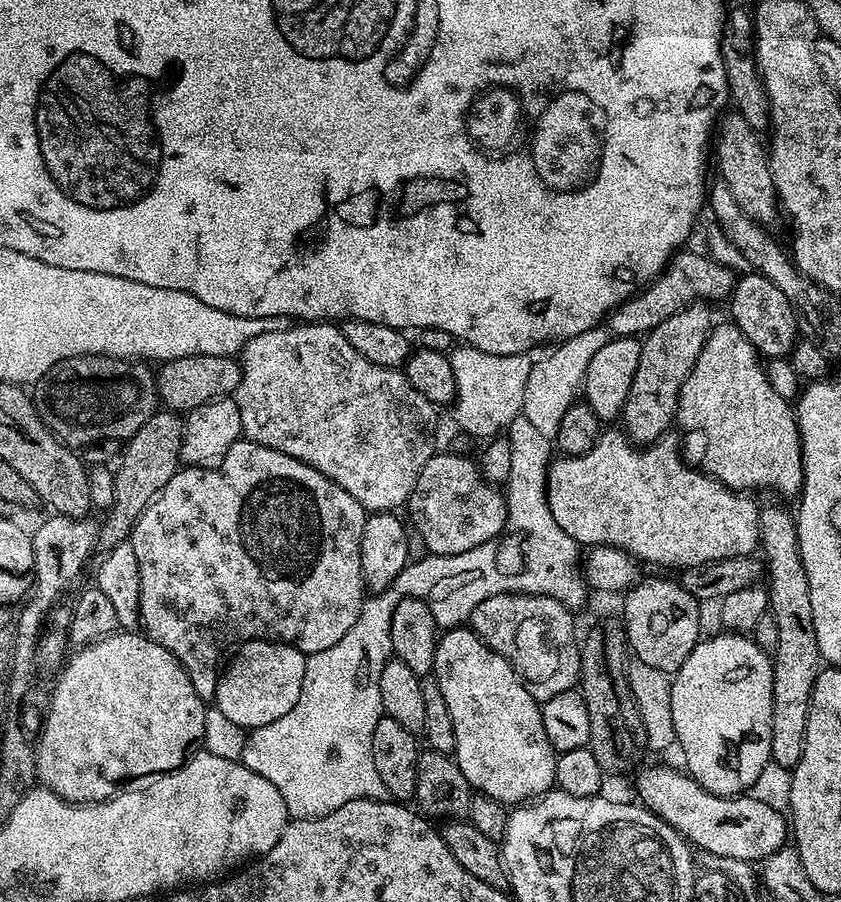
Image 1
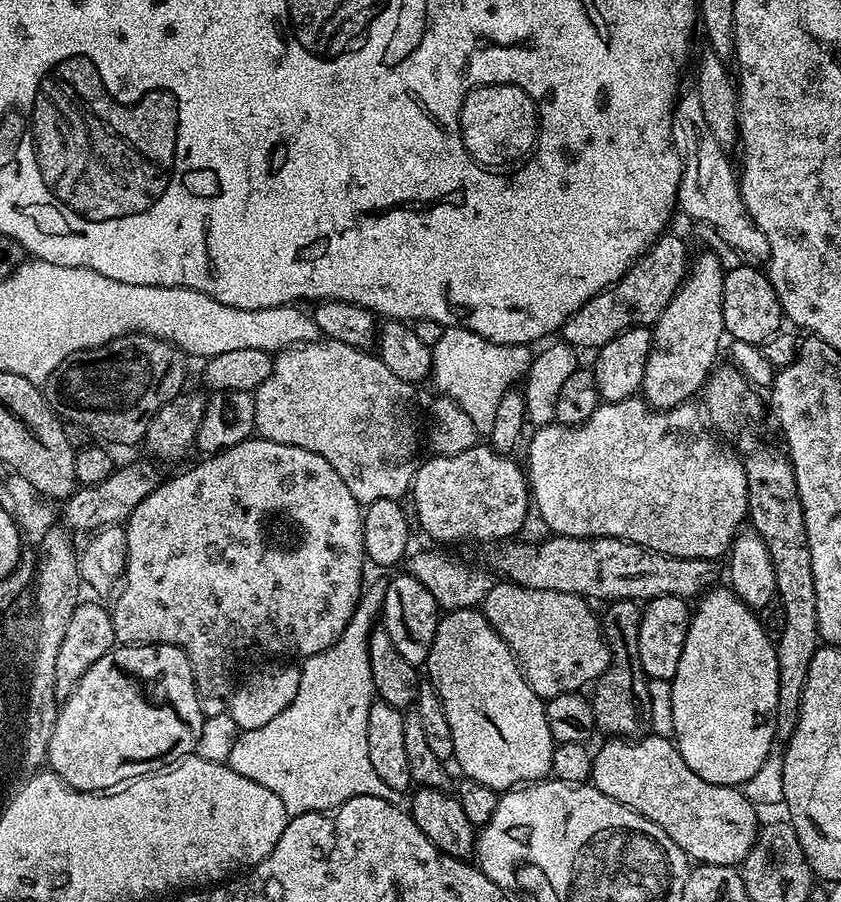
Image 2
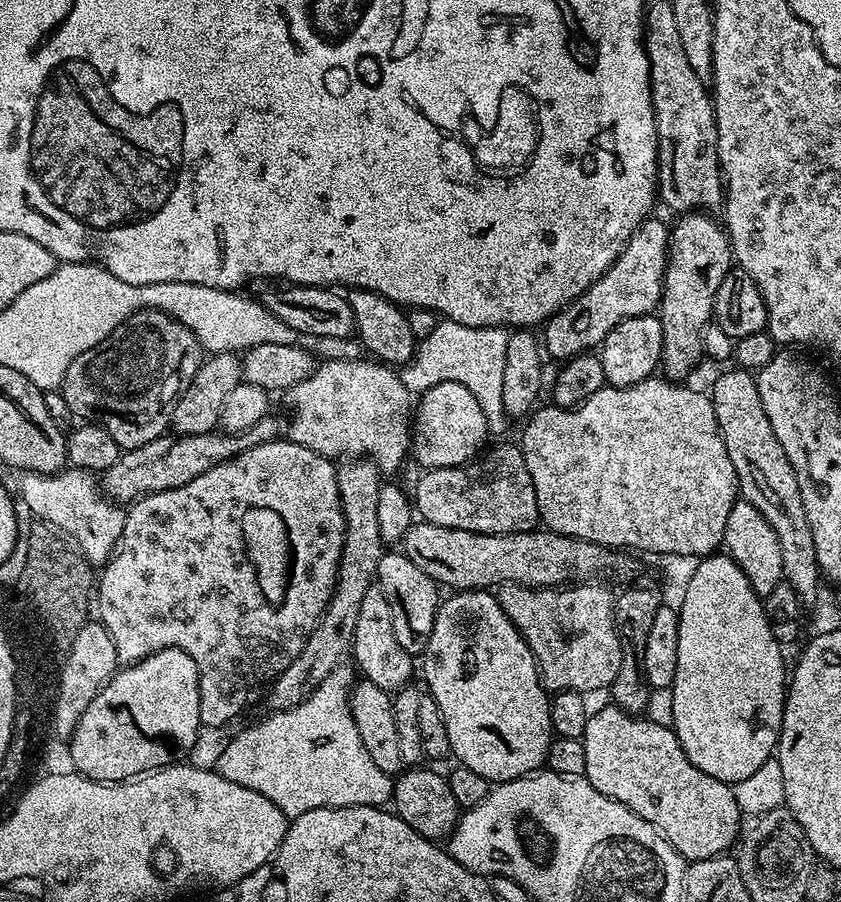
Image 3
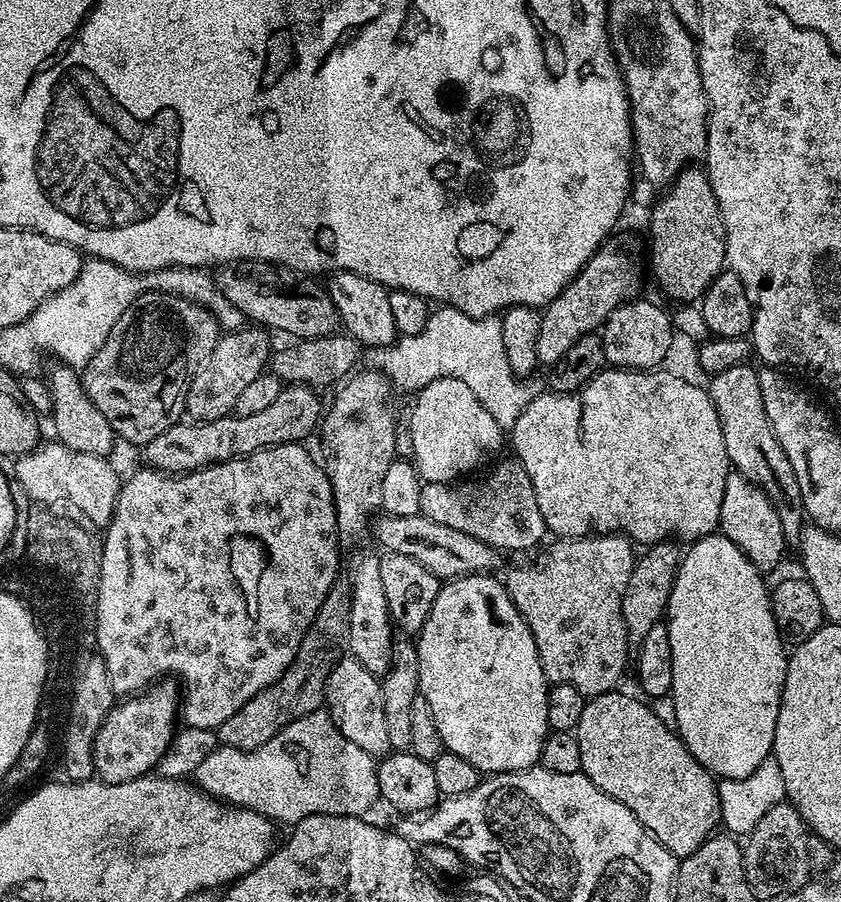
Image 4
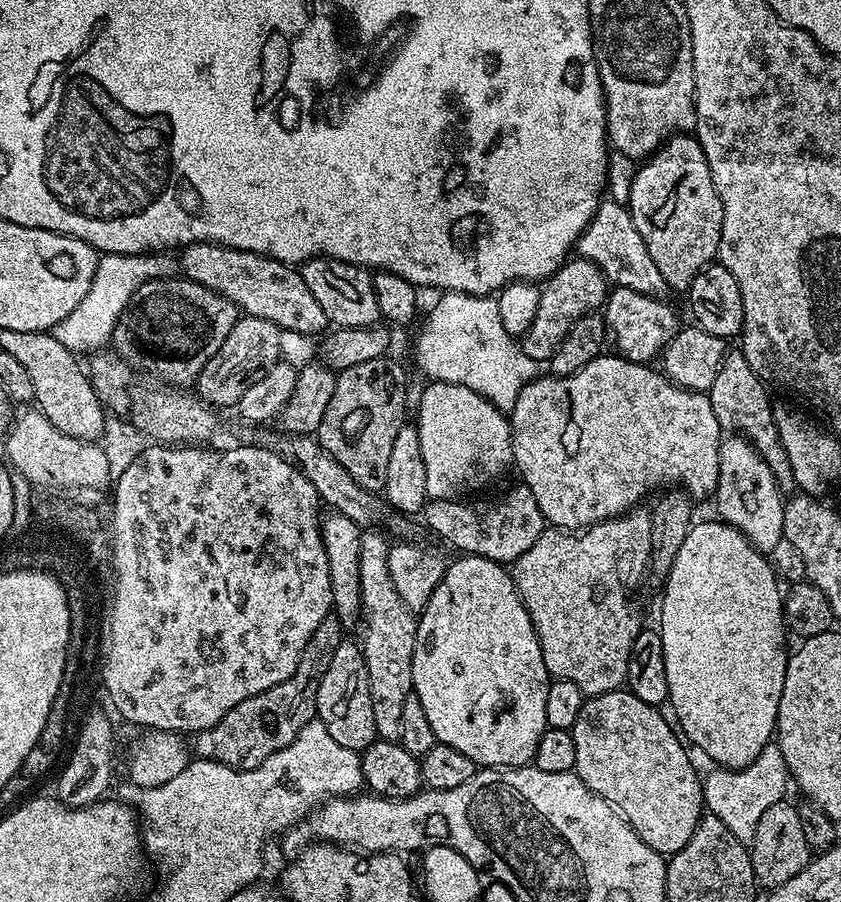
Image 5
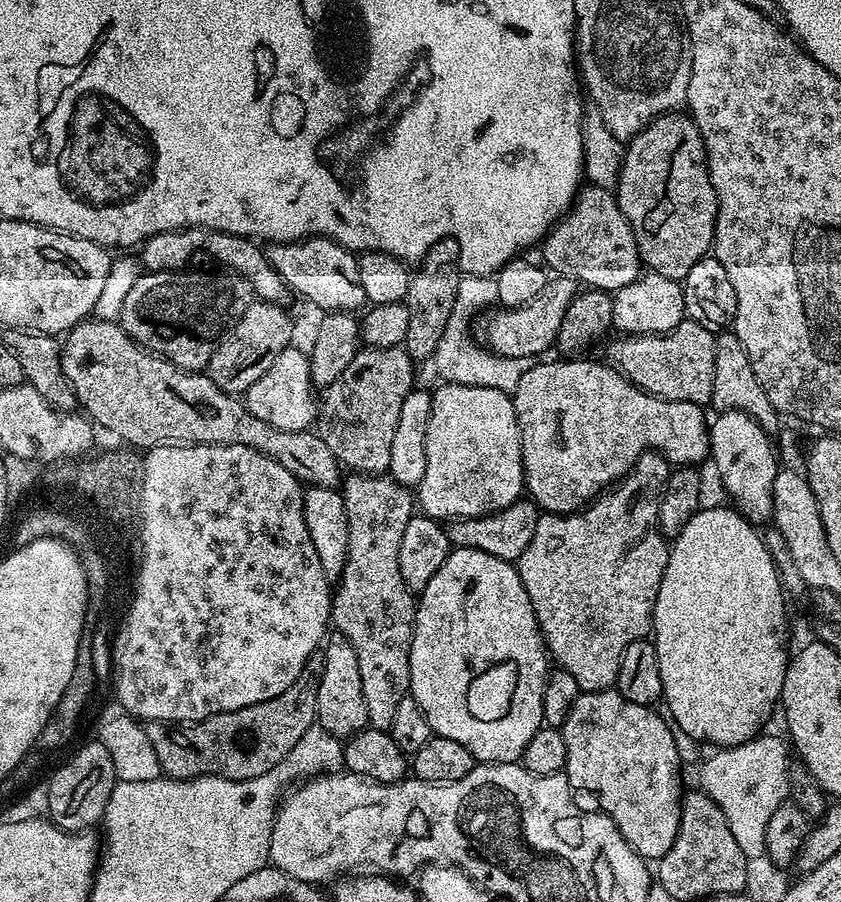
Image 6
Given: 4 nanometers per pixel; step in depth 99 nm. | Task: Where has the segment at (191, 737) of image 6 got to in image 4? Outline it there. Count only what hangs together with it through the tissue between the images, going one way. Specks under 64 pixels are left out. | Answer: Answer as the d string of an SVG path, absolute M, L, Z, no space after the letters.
M344 578L337 579L326 598L322 598L322 606L318 606L318 614L314 614L314 622L310 622L298 646L298 654L294 654L294 662L290 662L287 670L273 684L266 686L266 690L254 694L254 698L250 698L250 702L246 702L242 710L230 714L230 718L222 722L218 729L221 745L249 752L270 742L270 738L274 738L274 734L278 734L290 722L311 712L321 711L326 678L330 678L330 670L334 670L348 646L351 601L349 581Z

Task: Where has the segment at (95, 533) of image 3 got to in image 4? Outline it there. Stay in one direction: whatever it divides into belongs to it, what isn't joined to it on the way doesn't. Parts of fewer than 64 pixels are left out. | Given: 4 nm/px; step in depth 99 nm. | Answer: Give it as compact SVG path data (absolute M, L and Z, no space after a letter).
M59 442L51 443L37 446L34 451L28 452L15 461L16 476L14 472L14 480L18 488L18 483L20 483L19 491L24 496L31 493L32 496L43 497L44 499L52 498L54 504L61 504L62 502L66 511L74 511L76 515L80 516L81 521L87 522L89 525L107 526L112 521L112 515L116 509L116 495L120 493L122 483L122 476L119 476L112 469L111 463L113 461L94 454L78 454L78 450L70 450L66 445Z

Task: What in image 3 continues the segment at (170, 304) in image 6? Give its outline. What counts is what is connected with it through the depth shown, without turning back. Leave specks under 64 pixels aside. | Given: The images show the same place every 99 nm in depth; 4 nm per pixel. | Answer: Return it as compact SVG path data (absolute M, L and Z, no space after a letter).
M142 308L119 324L107 342L78 354L78 358L70 362L58 391L73 417L99 424L118 442L121 450L127 450L146 446L146 442L154 442L154 438L169 431L176 399L194 378L201 363L200 343L189 328L156 308Z

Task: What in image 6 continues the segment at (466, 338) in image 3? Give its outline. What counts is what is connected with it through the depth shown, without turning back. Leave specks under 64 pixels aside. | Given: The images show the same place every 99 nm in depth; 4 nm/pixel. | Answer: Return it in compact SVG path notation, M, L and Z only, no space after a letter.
M461 275L452 313L449 321L446 322L445 332L438 342L434 355L436 372L441 376L439 378L441 381L449 384L461 384L462 386L486 386L510 394L518 386L522 374L526 374L526 370L532 368L533 358L506 358L505 356L499 356L496 352L488 351L487 347L477 343L474 336L474 341L472 341L472 336L468 333L468 327L471 326L472 319L474 319L474 324L477 317L485 310L491 309L497 301L498 282L495 276Z

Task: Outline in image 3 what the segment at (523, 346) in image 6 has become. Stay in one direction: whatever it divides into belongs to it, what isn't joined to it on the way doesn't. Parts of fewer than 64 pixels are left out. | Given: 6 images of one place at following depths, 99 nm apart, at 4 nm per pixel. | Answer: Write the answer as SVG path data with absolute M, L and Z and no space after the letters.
M655 218L642 221L610 270L606 270L602 278L593 282L577 300L567 304L562 311L554 313L546 321L542 328L543 351L549 357L552 355L556 362L563 362L581 352L599 349L606 334L610 334L618 322L626 322L626 318L653 315L659 309L660 295L664 289L669 235L667 223L664 225Z

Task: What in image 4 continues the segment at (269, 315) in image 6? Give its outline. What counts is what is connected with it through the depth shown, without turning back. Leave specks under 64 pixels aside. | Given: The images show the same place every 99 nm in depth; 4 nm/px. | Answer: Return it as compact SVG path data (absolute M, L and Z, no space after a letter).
M245 326L221 335L210 358L188 383L186 412L193 421L213 420L235 413L238 394L242 394L242 389L254 382L254 378L265 375L269 367L274 347L268 336L271 336L269 329L263 326Z

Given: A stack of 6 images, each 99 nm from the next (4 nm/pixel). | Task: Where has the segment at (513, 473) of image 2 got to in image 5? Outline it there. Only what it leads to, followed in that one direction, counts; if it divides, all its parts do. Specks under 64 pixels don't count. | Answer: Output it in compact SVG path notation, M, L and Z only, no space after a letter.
M522 482L517 488L512 488L501 500L480 500L477 504L464 504L463 499L458 500L428 500L422 509L422 517L428 523L432 532L437 532L448 544L457 548L457 553L469 556L481 556L487 560L496 560L499 564L508 566L517 560L530 546L534 546L537 538L544 533L546 521L544 515L538 510L538 502L534 502L534 494Z

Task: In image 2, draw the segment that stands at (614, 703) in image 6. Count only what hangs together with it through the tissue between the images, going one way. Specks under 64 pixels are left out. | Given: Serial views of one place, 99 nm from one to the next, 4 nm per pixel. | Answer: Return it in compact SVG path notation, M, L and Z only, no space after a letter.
M649 734L643 738L608 738L603 741L605 744L600 749L595 749L592 757L592 778L591 785L598 789L602 794L606 794L606 798L614 798L622 806L633 808L635 812L640 812L650 822L654 822L662 830L666 830L666 834L680 847L685 856L693 861L702 864L726 864L729 866L743 865L746 854L750 854L750 850L756 844L758 835L758 823L756 824L757 805L744 795L739 787L730 784L711 784L702 778L698 778L698 774L694 774L694 770L690 770L690 766L686 766L686 762L682 758L682 754L676 748L675 743L669 737L657 736Z

